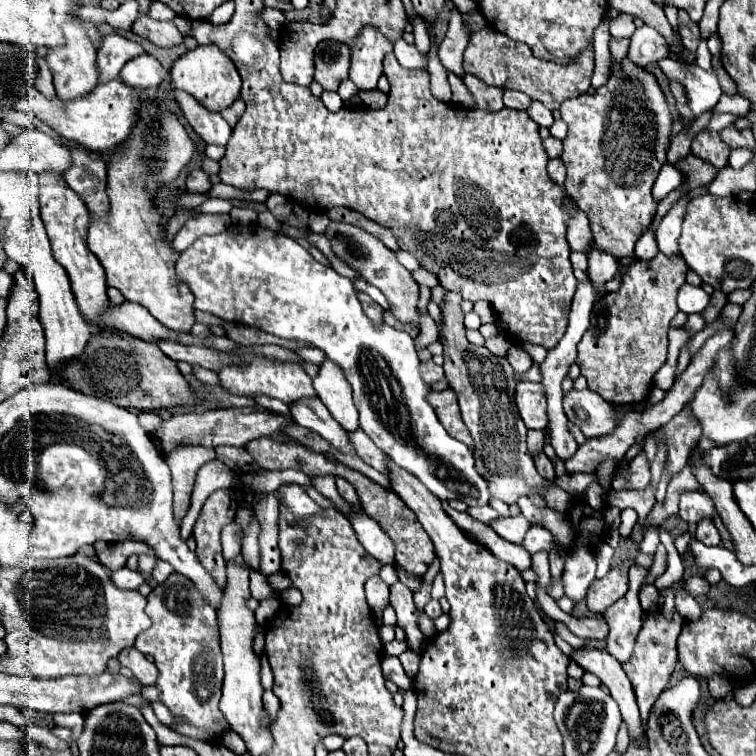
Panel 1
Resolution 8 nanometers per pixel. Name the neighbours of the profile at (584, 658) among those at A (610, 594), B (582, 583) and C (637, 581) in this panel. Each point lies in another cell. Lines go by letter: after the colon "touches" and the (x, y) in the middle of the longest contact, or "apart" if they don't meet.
A: apart
B: apart
C: touches (614, 656)

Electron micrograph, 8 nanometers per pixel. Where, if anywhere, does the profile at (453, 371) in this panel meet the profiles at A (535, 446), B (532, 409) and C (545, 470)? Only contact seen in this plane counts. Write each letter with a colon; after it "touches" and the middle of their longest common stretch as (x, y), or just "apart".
A: touches (526, 445)
B: touches (517, 407)
C: touches (538, 471)

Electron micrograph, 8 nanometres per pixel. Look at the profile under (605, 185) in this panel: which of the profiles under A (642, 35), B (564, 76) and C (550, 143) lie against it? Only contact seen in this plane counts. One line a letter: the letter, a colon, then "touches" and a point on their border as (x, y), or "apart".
A: touches (634, 61)
B: touches (571, 97)
C: touches (561, 149)

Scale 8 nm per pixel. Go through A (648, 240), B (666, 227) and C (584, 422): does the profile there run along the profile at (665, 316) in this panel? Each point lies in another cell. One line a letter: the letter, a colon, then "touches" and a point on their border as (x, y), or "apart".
A: touches (648, 259)
B: touches (669, 255)
C: touches (599, 395)

